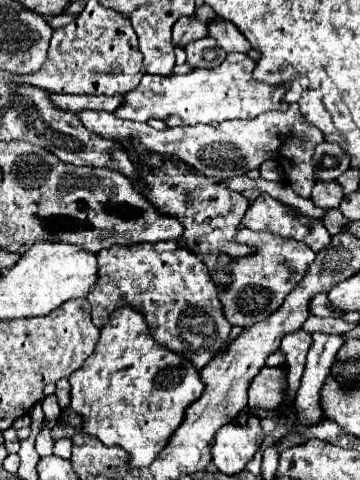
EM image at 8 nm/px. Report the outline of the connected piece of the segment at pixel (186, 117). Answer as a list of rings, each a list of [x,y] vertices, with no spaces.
[[[228,53],[222,65],[214,69],[194,69],[186,75],[144,75],[140,85],[126,93],[126,103],[114,111],[120,119],[132,119],[146,123],[148,119],[166,121],[170,115],[182,119],[184,125],[220,123],[224,119],[254,119],[268,111],[286,111],[282,103],[284,87],[272,87],[252,79],[254,61],[244,53]]]

